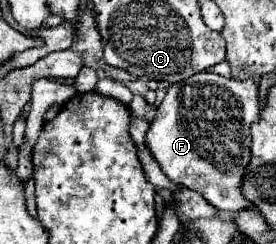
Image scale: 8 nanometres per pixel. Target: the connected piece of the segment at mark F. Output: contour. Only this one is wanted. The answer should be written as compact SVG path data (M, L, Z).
M199 72L185 80L183 84L173 84L167 88L163 102L157 106L153 124L145 134L145 146L149 148L151 156L157 160L157 164L171 182L199 192L217 210L239 212L253 206L241 192L241 180L251 160L249 126L257 120L259 120L259 100L257 84L253 78L229 80L213 72Z

